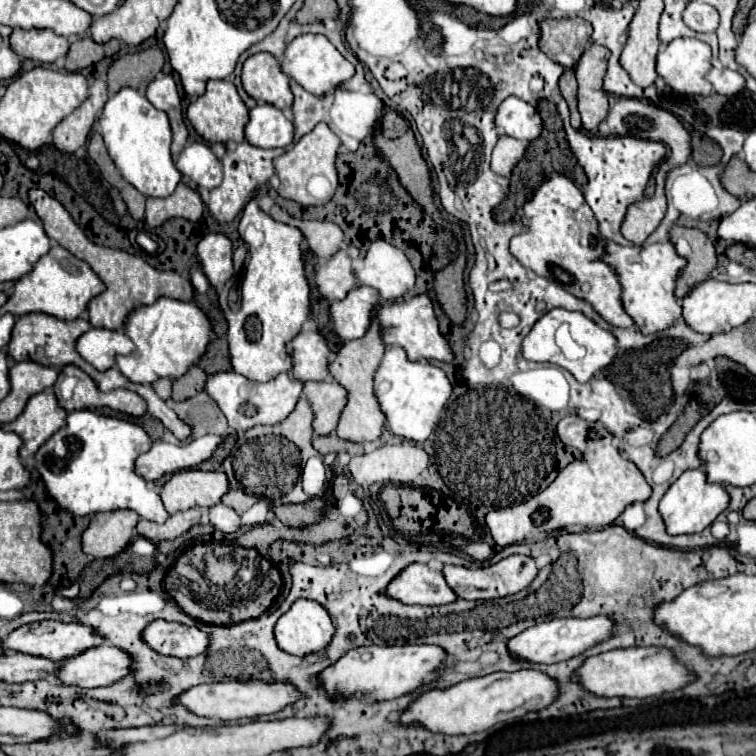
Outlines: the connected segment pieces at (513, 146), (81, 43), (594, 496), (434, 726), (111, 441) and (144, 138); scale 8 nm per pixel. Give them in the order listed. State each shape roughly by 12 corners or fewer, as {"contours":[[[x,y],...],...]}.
{"contours":[[[500,136],[494,146],[492,172],[510,176],[528,144]],[[118,40],[70,44],[66,70],[78,72],[118,54]],[[600,424],[556,432],[582,452],[544,492],[486,514],[498,546],[610,526],[652,488]],[[540,670],[422,694],[402,724],[474,734],[558,698]],[[70,412],[36,452],[48,496],[86,516],[134,510],[162,524],[134,472],[148,434]],[[134,88],[106,102],[100,128],[120,174],[144,196],[180,182],[170,124]]]}

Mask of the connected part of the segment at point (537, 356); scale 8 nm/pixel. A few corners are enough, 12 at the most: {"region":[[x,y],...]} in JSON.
{"region":[[554,308],[522,342],[526,360],[588,382],[616,338],[580,312]]}

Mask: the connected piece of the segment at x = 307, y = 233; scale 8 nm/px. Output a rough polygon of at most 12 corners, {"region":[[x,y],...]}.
{"region":[[272,206],[276,222],[302,232],[308,248],[320,258],[332,258],[344,240],[332,222],[296,220]]}

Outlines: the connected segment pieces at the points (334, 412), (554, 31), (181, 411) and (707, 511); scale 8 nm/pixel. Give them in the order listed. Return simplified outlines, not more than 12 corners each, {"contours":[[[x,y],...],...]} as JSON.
{"contours":[[[334,380],[304,382],[314,432],[332,434],[346,404]],[[572,16],[540,20],[540,50],[576,64],[592,36],[590,22]],[[204,390],[166,404],[192,438],[226,436],[224,414]],[[704,468],[682,472],[662,496],[666,532],[694,534],[728,508]]]}

